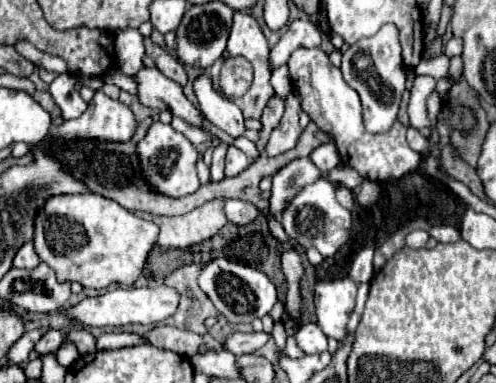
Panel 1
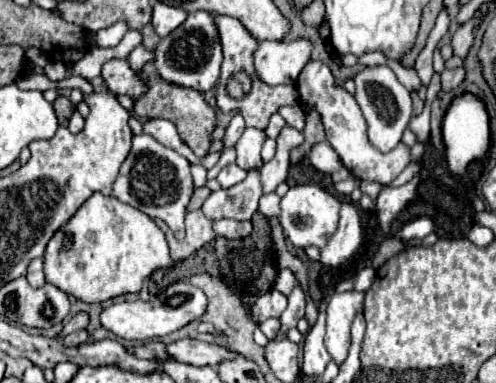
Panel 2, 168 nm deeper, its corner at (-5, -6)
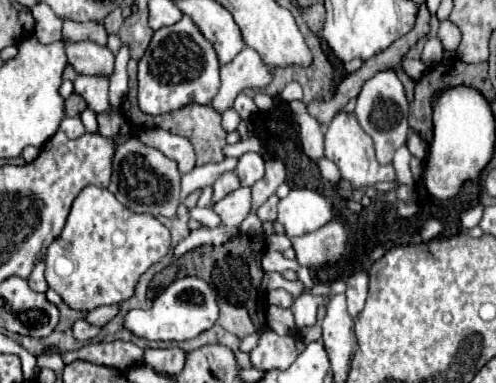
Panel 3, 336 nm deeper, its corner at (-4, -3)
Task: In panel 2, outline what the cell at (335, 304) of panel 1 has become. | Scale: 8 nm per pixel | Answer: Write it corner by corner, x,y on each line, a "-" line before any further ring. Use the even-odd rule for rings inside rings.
342,292
334,294
328,304
328,324
326,324
326,350
330,352
332,360
342,366
344,358
348,356
350,346
350,324
364,308
364,292

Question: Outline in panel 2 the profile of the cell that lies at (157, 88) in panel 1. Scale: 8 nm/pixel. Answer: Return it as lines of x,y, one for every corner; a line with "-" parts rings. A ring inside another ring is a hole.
108,60
102,66
100,76
106,88
112,90
114,94
128,94
132,98
138,98
148,90
146,84
140,80
140,74
136,74
126,60

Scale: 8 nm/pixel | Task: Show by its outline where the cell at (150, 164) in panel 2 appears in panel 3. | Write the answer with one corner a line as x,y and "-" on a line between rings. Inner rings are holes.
137,137
121,141
115,149
113,177
109,191
131,211
163,215
167,219
177,217
177,207
181,203
181,173
177,161
163,155
159,149
141,143

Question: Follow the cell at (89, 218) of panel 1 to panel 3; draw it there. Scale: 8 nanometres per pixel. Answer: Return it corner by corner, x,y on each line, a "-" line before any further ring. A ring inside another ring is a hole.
87,185
75,199
63,233
45,255
45,279
63,301
79,311
115,305
133,297
139,277
169,251
169,231
153,217
139,215
111,195
111,191

